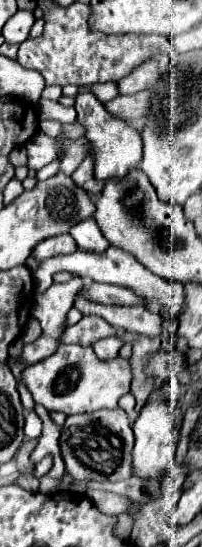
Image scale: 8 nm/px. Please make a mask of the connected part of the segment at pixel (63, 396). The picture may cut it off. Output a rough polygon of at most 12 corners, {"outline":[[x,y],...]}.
{"outline":[[59,345],[23,369],[37,405],[69,417],[115,409],[131,367]]}

